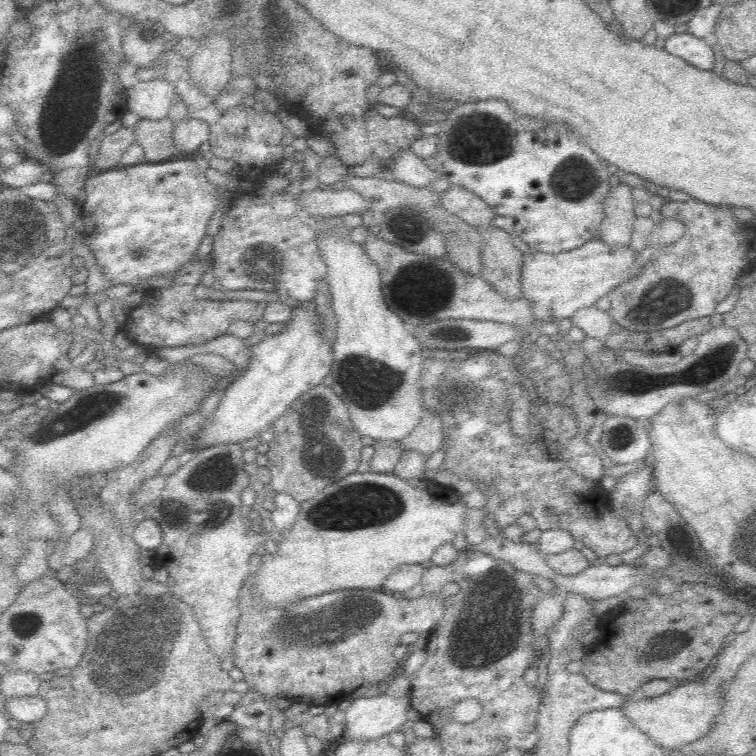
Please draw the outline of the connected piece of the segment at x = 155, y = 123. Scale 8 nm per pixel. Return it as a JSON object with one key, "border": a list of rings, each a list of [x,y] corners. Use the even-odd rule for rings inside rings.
{"border":[[[142,118],[133,126],[135,143],[144,150],[146,163],[168,161],[179,153],[173,146],[172,130],[175,121],[171,118],[150,120]]]}

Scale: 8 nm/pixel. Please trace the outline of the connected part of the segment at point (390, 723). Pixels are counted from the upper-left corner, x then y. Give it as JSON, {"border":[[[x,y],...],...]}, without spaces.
{"border":[[[372,692],[356,700],[349,700],[344,704],[345,718],[341,737],[346,741],[367,741],[398,731],[400,726],[406,722],[406,714],[410,708],[412,706],[409,694],[398,697],[384,692],[378,696]]]}

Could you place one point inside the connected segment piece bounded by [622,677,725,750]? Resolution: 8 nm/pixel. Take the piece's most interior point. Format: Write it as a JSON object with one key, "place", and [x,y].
{"place":[686,713]}

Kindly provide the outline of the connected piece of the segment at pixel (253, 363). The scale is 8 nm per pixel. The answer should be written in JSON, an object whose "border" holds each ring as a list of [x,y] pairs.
{"border":[[[292,305],[290,320],[282,330],[252,340],[251,358],[244,374],[237,374],[238,378],[228,384],[217,409],[191,427],[188,439],[194,449],[236,443],[270,430],[272,422],[280,418],[294,400],[326,378],[333,363],[332,342],[319,330],[315,308]]]}

